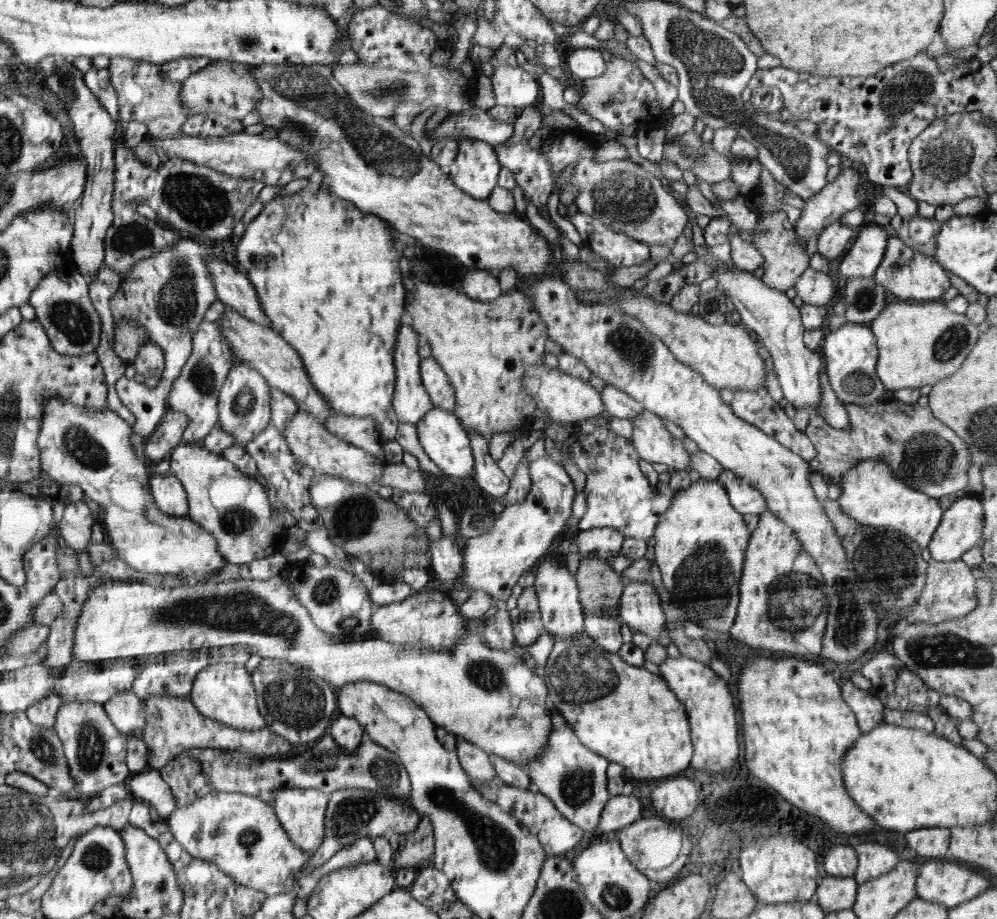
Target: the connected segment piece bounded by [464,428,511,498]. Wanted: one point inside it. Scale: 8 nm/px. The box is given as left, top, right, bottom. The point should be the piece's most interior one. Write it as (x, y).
(490, 478)

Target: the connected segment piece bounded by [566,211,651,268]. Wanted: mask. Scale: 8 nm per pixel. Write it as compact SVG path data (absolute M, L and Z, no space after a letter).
M579 211L572 218L566 218L578 230L582 244L608 258L616 268L646 264L651 259L648 245L614 232L597 218Z

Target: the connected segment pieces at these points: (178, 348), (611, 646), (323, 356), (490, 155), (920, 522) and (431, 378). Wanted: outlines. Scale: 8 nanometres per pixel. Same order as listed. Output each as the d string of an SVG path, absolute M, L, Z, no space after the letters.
M184 238L172 247L162 248L162 251L150 258L136 263L110 300L115 324L123 322L123 318L139 322L148 329L150 338L161 346L165 354L164 374L154 390L134 388L134 379L128 380L124 375L115 383L121 403L136 417L133 432L143 438L152 435L160 426L162 416L167 414L166 398L168 392L173 390L173 384L182 367L186 365L188 356L191 355L194 331L202 322L204 313L218 300L208 269L210 258L216 258L213 250Z
M591 615L585 617L584 631L604 650L617 653L622 643L621 621L612 617Z
M306 188L302 193L284 195L284 197L274 197L263 206L263 209L246 228L236 247L236 261L240 271L246 274L248 280L254 286L256 297L264 309L264 314L270 319L271 328L279 333L297 352L300 353L302 362L305 362L306 370L309 370L313 384L316 389L329 401L329 406L335 410L336 414L344 416L355 416L356 418L366 418L371 416L379 424L382 444L387 440L392 440L396 436L398 419L394 414L393 395L396 392L397 366L396 352L397 336L400 334L402 320L405 319L406 311L406 290L402 282L402 270L400 270L400 258L402 254L392 248L395 238L391 231L394 228L389 222L381 217L374 216L370 212L362 212L357 205L350 201L342 200L340 196L334 196L328 189L321 188L313 194Z
M460 137L457 155L447 168L454 184L478 200L487 200L503 166L498 160L496 146L481 140Z
M861 459L856 466L850 467L841 478L841 495L836 502L844 514L856 522L900 532L918 543L921 550L929 546L944 513L938 500L910 488L886 461L880 459Z
M431 356L422 363L421 372L434 406L445 408L448 412L454 411L457 396L442 366Z

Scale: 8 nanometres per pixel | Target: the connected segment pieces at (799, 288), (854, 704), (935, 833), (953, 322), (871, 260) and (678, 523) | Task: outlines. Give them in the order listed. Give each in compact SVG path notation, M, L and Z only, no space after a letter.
M809 267L795 282L792 294L800 297L804 304L828 309L828 304L836 297L836 289L834 280L828 274Z
M846 674L843 676L840 690L846 705L856 716L858 727L860 727L862 733L870 732L880 724L886 724L886 721L884 721L884 706L872 691L866 692L858 689Z
M948 827L919 828L905 834L912 850L924 859L942 859L949 853L950 831Z
M943 301L936 304L896 302L896 304L886 306L867 325L872 329L878 347L876 375L882 381L884 388L892 391L933 386L939 380L954 375L958 368L962 366L962 362L966 360L981 333L978 327L965 314L950 312Z
M865 224L859 228L838 266L841 280L874 276L886 254L888 238L888 234L879 225Z
M695 479L683 489L675 492L672 504L656 523L654 531L655 562L660 570L662 582L673 597L673 604L685 612L684 616L714 632L729 632L734 624L739 605L739 586L750 530L742 514L730 505L726 489L712 479Z

